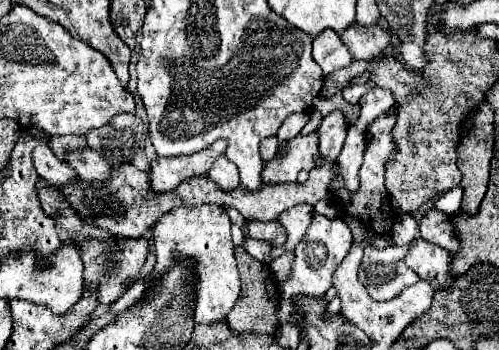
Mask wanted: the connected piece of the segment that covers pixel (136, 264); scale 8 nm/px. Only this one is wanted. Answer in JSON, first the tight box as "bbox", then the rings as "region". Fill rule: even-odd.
{"bbox":[79,238,147,304],"region":[[[87,238],[79,242],[79,250],[81,250],[81,260],[85,266],[85,282],[91,282],[91,286],[99,286],[99,298],[101,304],[111,304],[117,298],[123,296],[123,292],[127,290],[123,284],[137,276],[139,268],[145,264],[147,258],[147,240],[139,238],[139,240],[117,240],[117,242],[101,242],[95,238]]]}

